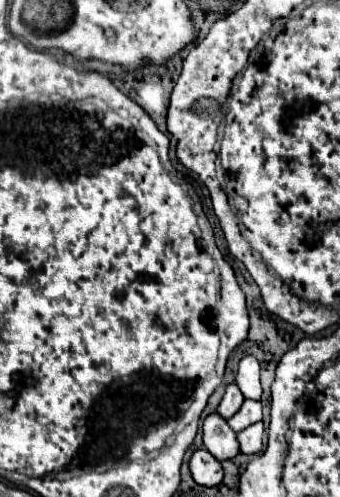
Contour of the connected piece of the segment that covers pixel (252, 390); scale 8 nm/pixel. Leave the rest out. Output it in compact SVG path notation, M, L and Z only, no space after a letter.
M245 356L239 362L239 372L235 376L235 384L239 386L241 394L249 400L261 400L261 382L259 382L259 362L255 356Z

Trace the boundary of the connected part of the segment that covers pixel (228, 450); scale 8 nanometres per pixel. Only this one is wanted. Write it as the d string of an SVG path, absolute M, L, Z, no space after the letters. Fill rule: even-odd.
M209 414L203 422L203 444L219 462L231 460L239 454L239 442L235 432L229 428L219 414Z

